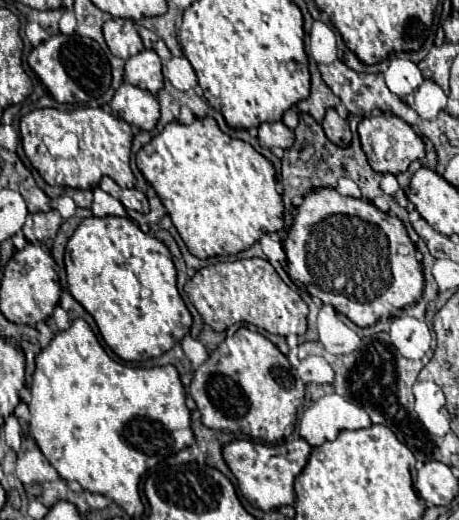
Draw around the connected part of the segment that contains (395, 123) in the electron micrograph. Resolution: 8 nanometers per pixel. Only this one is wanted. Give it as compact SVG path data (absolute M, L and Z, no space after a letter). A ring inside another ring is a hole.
M389 112L379 116L365 116L359 122L359 138L361 138L363 152L367 154L367 160L375 172L401 174L407 170L407 166L413 160L421 160L425 156L423 140L413 132L413 128L407 122L403 122L401 118Z

